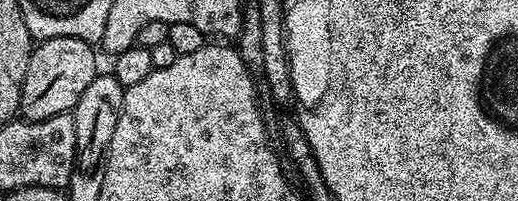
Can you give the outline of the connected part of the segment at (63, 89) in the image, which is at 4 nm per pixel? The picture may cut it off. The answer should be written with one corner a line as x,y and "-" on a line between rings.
71,36
43,40
35,47
28,62
28,74
24,74
21,119
47,120
56,118
56,114
73,113
76,102
80,102
80,94
88,90
100,72
90,48
93,47
87,41

